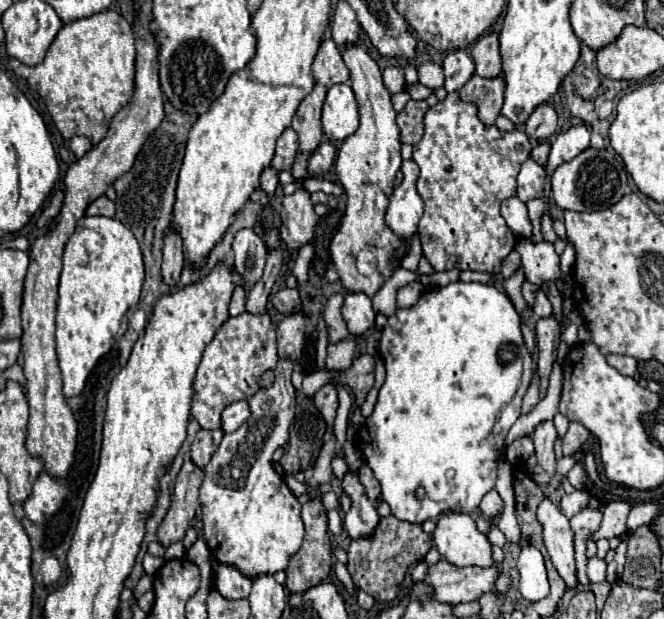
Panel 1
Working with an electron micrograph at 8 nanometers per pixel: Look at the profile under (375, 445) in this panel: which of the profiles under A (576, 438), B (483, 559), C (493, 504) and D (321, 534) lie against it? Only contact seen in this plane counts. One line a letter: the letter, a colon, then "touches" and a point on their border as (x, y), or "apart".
A: apart
B: touches (465, 512)
C: touches (482, 498)
D: apart

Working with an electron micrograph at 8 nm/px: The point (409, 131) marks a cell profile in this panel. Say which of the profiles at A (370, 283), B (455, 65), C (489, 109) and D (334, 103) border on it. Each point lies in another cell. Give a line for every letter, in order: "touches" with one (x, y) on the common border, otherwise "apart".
A: touches (398, 128)
B: apart
C: apart
D: apart

